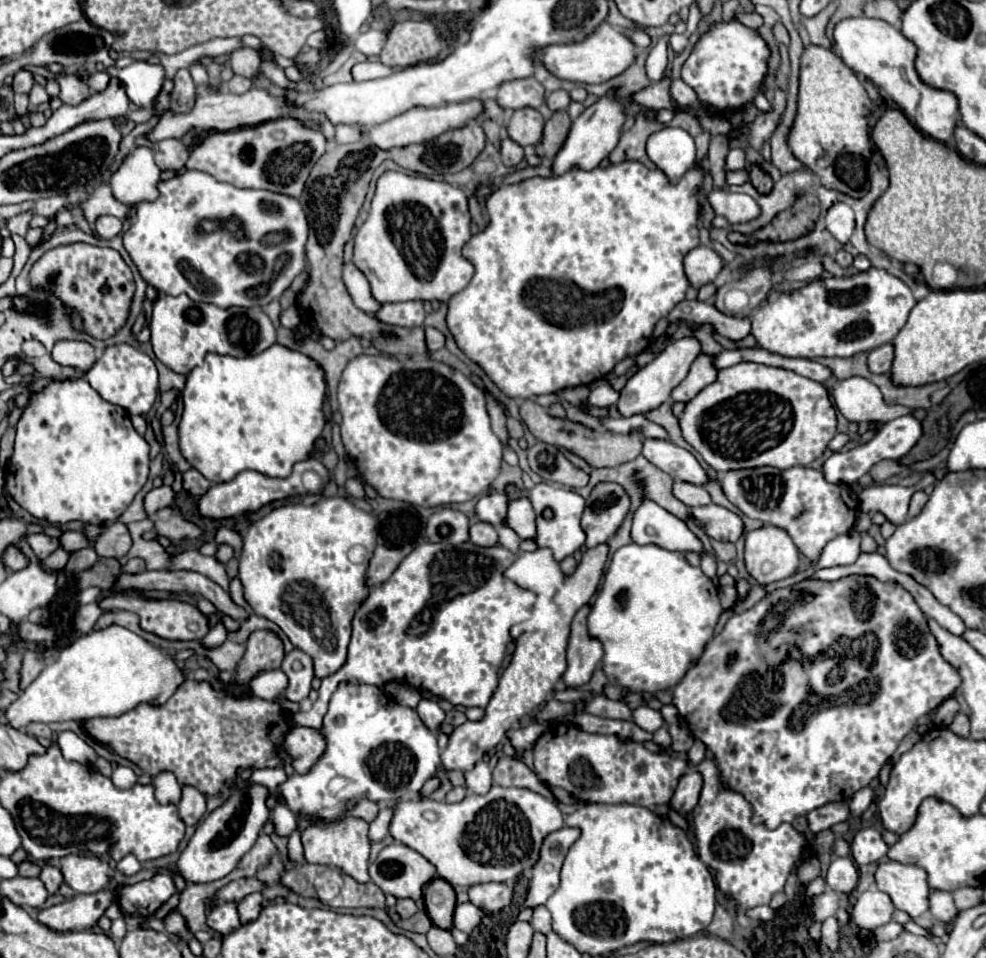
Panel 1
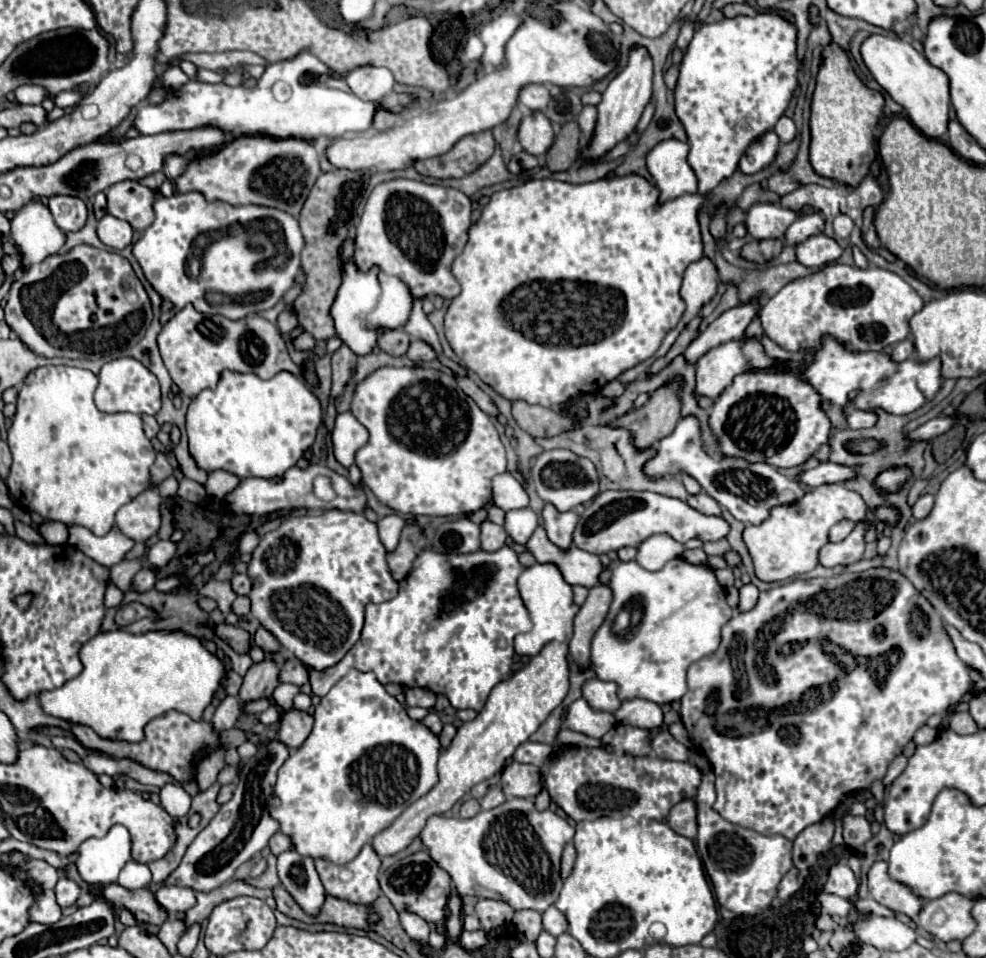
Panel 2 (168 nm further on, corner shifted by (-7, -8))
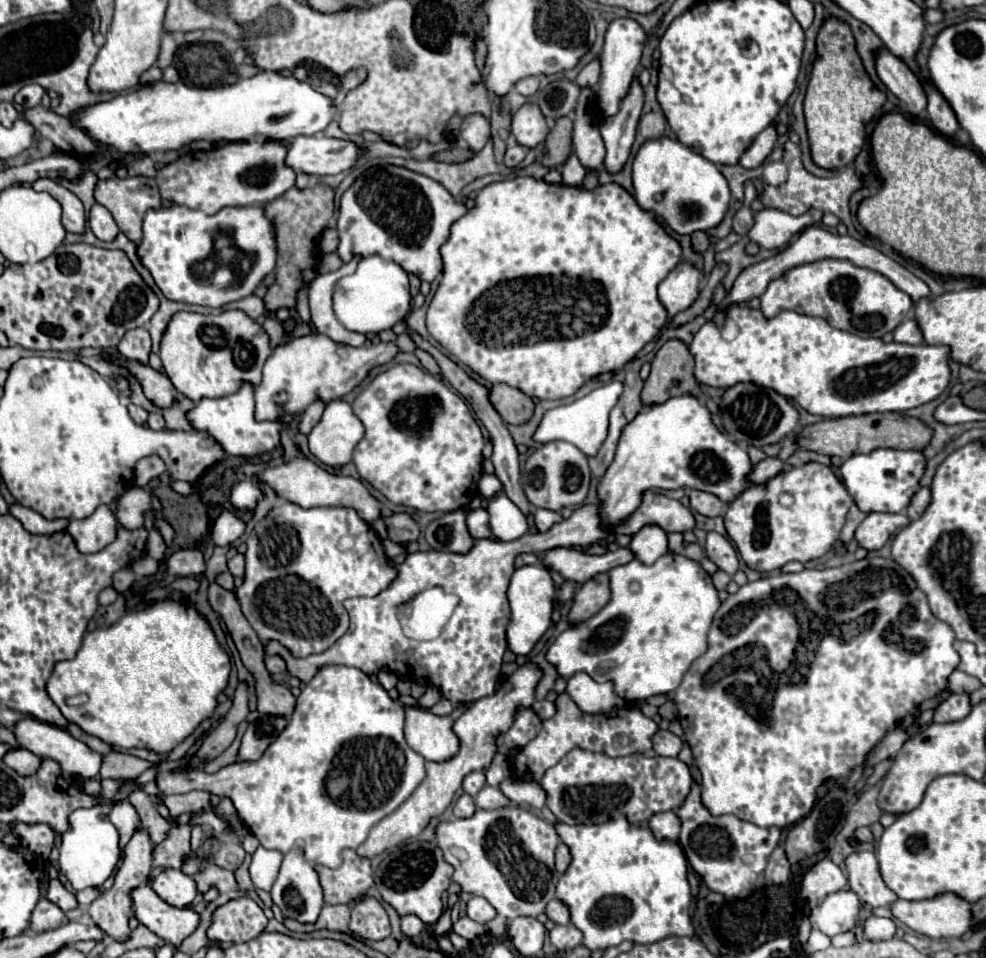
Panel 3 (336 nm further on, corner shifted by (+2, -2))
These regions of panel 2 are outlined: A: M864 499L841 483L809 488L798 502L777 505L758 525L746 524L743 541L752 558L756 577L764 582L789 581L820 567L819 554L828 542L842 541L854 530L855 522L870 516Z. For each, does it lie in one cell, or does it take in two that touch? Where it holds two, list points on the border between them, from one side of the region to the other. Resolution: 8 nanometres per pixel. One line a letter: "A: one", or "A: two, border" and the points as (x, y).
A: two, border (854, 522), (848, 518), (836, 522), (828, 531), (830, 541)

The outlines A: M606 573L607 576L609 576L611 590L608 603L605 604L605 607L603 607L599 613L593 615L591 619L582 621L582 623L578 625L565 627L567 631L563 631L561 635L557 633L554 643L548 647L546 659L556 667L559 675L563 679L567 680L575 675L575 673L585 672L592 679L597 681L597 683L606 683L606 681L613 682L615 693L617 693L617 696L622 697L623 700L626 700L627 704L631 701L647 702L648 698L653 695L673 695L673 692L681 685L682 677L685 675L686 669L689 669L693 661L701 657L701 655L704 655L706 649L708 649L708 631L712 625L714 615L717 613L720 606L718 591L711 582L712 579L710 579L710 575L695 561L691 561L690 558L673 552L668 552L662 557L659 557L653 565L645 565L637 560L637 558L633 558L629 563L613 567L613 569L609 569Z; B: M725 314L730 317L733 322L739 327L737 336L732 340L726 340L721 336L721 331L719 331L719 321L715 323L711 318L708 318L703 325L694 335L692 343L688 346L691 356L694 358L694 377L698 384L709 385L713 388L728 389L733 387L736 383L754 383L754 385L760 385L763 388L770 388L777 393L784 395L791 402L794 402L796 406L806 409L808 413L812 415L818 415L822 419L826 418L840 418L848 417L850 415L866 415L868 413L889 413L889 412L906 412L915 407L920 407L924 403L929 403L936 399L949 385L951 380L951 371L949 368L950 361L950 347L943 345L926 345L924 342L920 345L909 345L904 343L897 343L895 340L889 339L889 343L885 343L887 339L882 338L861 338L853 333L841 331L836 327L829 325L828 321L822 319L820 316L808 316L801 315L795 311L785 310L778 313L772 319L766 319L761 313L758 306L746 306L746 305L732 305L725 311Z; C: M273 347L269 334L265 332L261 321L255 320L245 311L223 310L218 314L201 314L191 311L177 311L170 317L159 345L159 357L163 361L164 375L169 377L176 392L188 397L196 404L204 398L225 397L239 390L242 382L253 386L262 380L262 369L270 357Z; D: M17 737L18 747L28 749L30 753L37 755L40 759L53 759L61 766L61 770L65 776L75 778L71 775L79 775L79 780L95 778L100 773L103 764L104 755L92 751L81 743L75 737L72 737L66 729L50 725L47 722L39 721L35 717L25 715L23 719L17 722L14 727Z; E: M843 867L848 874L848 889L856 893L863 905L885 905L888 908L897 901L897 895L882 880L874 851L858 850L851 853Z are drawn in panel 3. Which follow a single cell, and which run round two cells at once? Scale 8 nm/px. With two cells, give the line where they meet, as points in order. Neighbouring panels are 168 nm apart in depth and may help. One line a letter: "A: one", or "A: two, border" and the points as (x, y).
A: one
B: one
C: one
D: one
E: one

